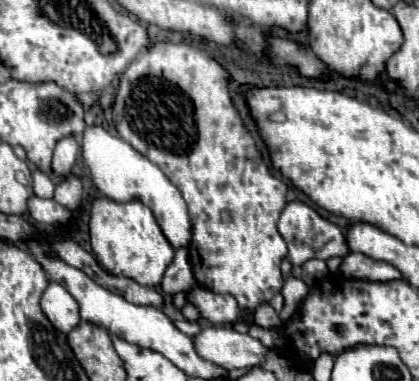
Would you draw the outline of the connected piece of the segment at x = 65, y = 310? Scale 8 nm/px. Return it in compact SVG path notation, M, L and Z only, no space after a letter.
M50 282L48 284L48 288L42 294L42 302L40 304L42 304L42 310L48 316L48 320L60 332L68 334L72 328L76 328L80 324L78 302L58 282Z

